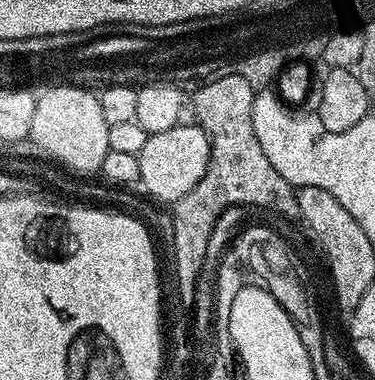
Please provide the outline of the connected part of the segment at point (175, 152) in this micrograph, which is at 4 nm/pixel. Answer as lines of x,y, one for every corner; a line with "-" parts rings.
181,122
170,130
151,133
139,154
139,187
145,188
154,199
161,200
165,206
175,204
178,198
198,186
202,174
206,172
211,149
212,141
195,122

